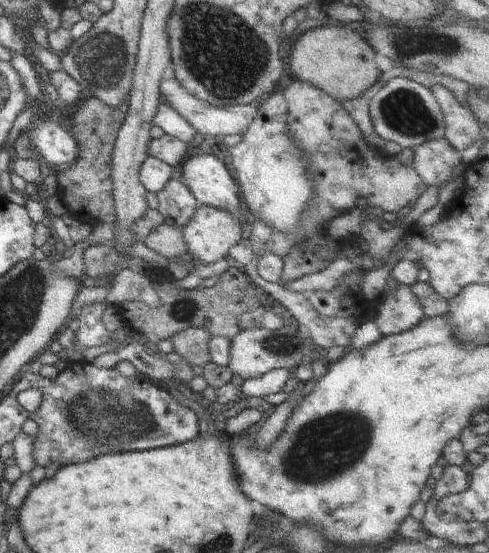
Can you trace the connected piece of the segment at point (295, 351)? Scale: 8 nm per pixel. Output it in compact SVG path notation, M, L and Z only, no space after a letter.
M285 325L283 328L268 330L260 326L247 328L231 340L231 352L229 352L229 364L227 368L232 374L237 374L243 379L254 379L271 372L273 369L295 368L305 360L309 360L310 354L318 349L309 333L304 328L295 325Z

